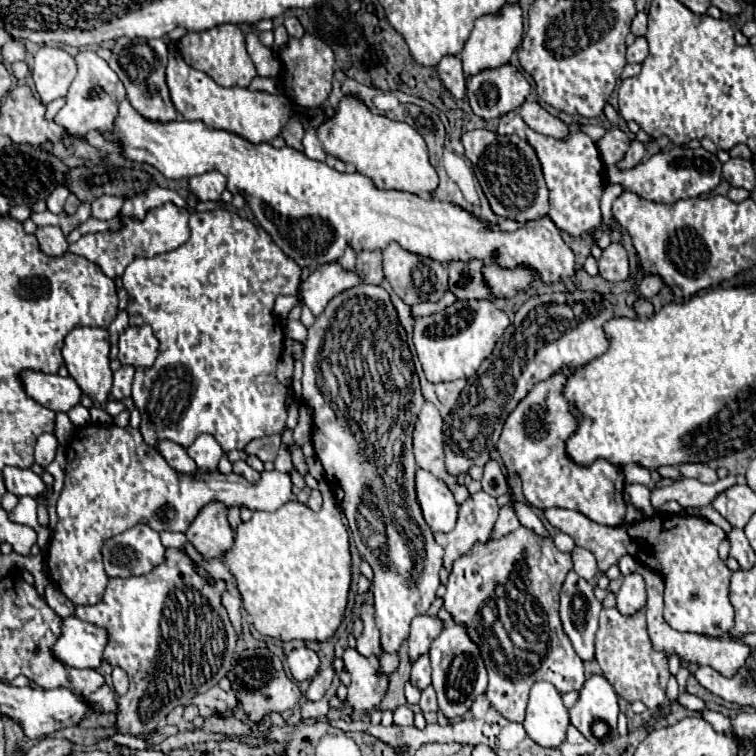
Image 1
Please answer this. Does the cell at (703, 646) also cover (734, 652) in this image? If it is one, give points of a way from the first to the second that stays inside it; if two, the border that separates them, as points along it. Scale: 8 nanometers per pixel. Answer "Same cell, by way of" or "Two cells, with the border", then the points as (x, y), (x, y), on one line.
Same cell, by way of (719, 647)

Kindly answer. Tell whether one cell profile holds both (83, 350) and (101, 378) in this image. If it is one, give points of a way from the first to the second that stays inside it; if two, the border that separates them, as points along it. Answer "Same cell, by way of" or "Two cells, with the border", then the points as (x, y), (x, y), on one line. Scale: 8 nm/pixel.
Same cell, by way of (88, 365)

